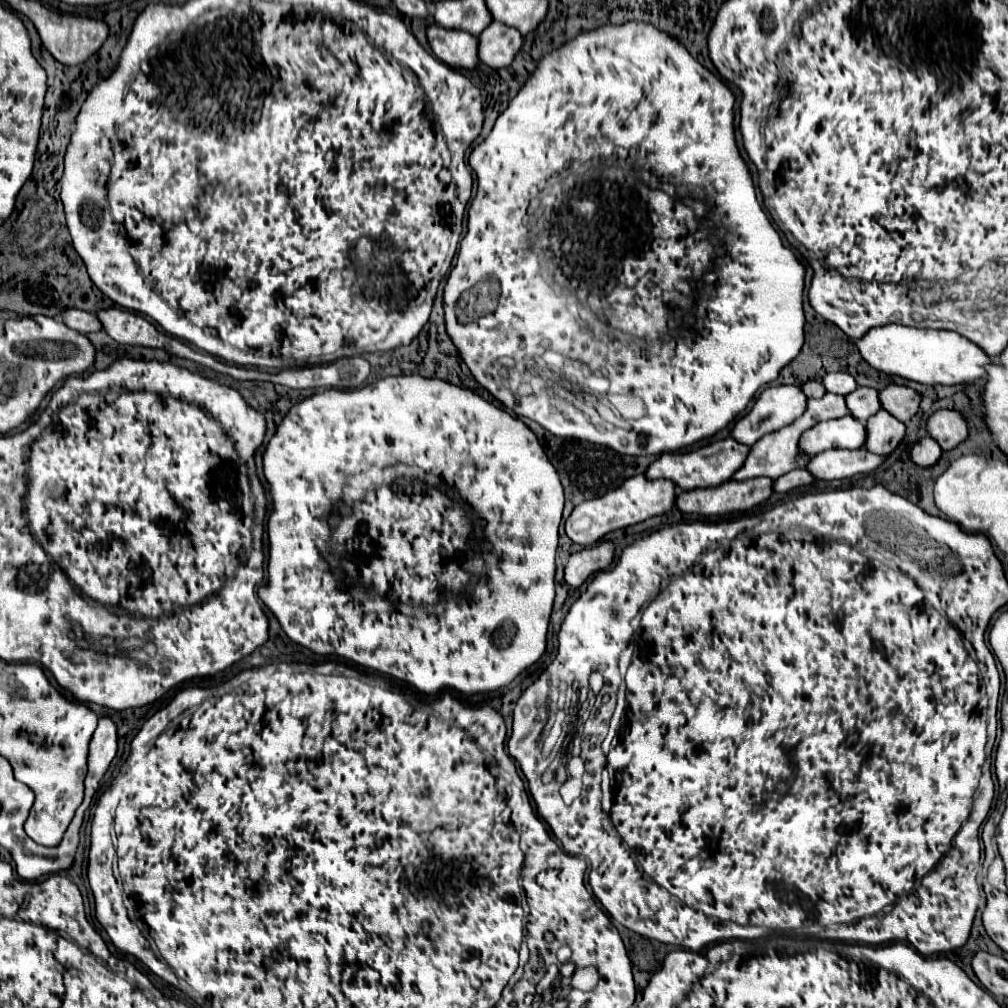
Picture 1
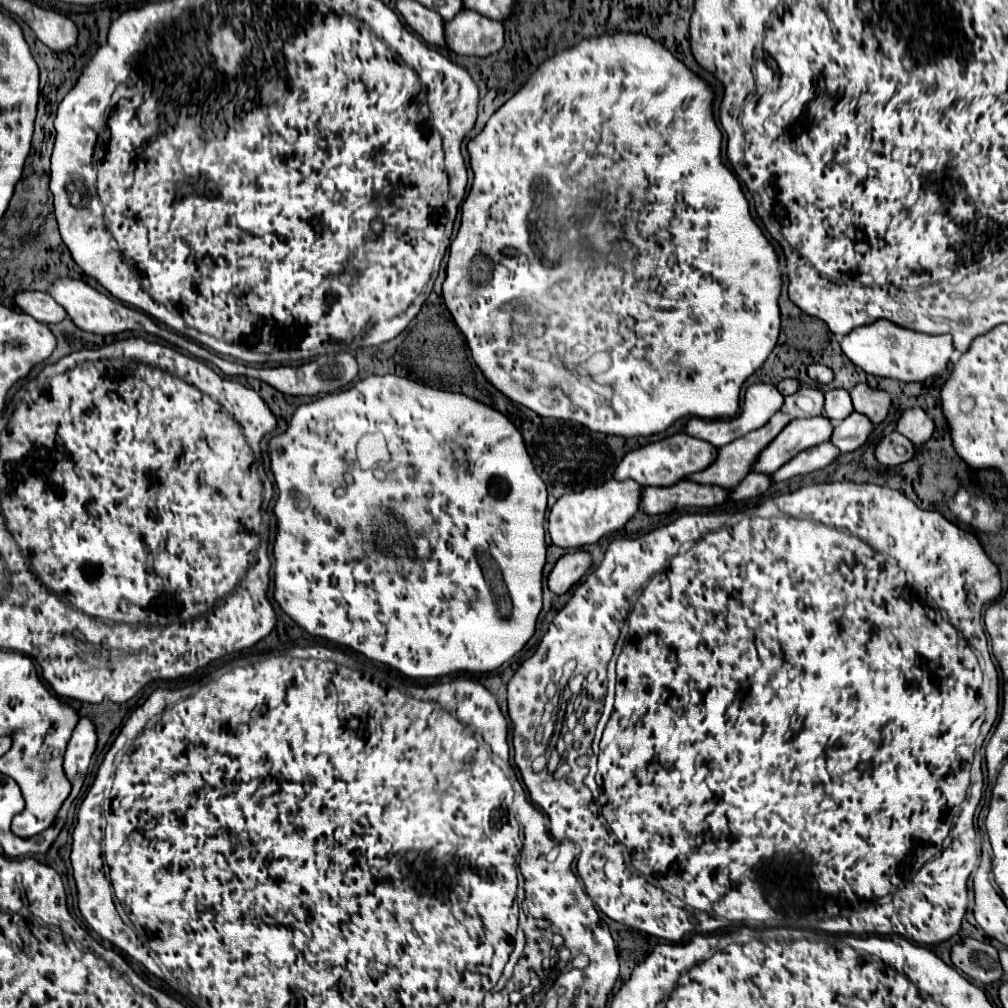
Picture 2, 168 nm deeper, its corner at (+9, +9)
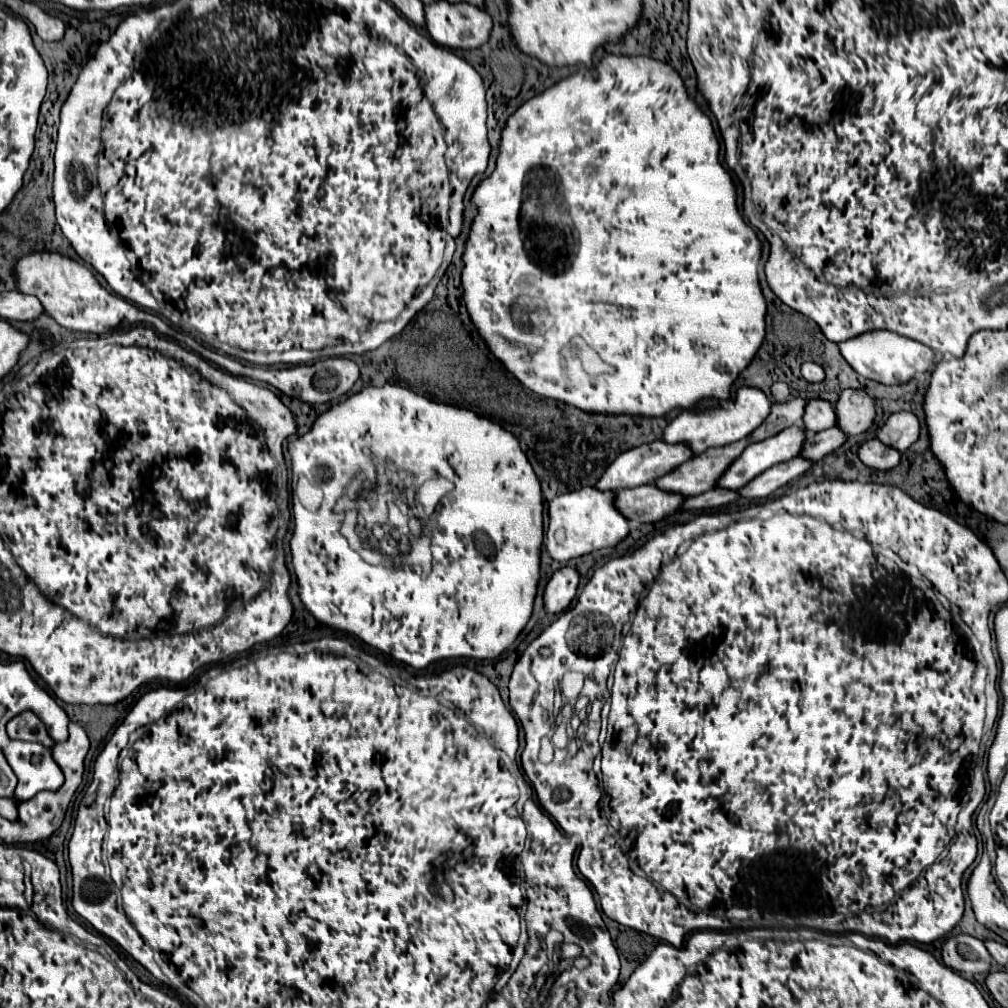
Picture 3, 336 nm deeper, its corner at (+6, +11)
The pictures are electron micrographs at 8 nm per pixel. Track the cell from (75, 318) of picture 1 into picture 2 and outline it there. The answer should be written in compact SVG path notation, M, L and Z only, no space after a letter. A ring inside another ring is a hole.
M20 291L16 293L14 303L22 313L36 317L40 323L46 323L46 325L58 323L60 319L66 317L64 309L58 307L58 303L52 303L50 295L40 291Z

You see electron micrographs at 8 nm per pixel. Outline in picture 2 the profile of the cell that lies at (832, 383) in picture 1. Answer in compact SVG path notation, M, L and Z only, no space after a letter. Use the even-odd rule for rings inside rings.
M818 363L808 365L806 373L808 373L808 377L810 377L812 381L818 381L818 383L822 383L822 385L826 385L826 383L830 383L830 381L834 379L832 371L830 371L826 365L818 365Z

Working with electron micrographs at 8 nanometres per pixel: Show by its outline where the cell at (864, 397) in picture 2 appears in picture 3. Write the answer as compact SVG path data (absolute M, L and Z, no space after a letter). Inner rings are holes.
M845 389L835 403L835 411L839 415L837 427L841 427L847 435L865 433L875 421L875 397L871 397L865 389Z

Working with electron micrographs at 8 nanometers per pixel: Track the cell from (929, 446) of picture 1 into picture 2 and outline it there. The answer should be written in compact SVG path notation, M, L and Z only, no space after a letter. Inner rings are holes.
M894 431L894 433L886 435L884 439L880 439L874 455L876 455L878 463L894 467L894 465L902 465L914 457L914 445L904 435L898 435Z

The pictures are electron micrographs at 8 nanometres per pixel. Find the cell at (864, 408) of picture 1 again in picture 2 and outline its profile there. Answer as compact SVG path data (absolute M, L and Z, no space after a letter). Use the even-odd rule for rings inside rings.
M830 389L824 393L824 417L830 421L842 421L852 413L852 401L848 391Z

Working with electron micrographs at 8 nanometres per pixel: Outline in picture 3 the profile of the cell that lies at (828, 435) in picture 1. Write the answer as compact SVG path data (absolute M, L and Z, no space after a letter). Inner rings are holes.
M793 425L767 441L749 445L745 453L741 453L739 461L735 461L731 469L727 469L727 473L723 475L723 481L719 481L719 487L741 489L749 481L753 481L757 475L761 475L765 469L799 455L805 441L807 441L807 431L803 427Z

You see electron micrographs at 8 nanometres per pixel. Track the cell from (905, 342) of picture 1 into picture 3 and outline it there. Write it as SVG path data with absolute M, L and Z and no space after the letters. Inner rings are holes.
M867 331L863 335L857 335L853 339L847 339L839 343L839 349L845 357L845 361L863 377L879 381L883 385L899 385L911 381L917 373L927 373L935 365L935 351L931 351L927 345L901 337L893 331Z

